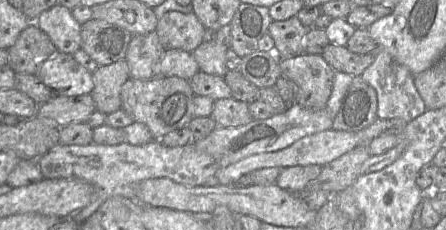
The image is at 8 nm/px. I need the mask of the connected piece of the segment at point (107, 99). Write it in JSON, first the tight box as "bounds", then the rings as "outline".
{"bounds":[90,60,130,115],"outline":[[[126,60],[98,67],[92,76],[94,88],[90,95],[96,110],[109,115],[121,109],[121,89],[130,78]]]}

